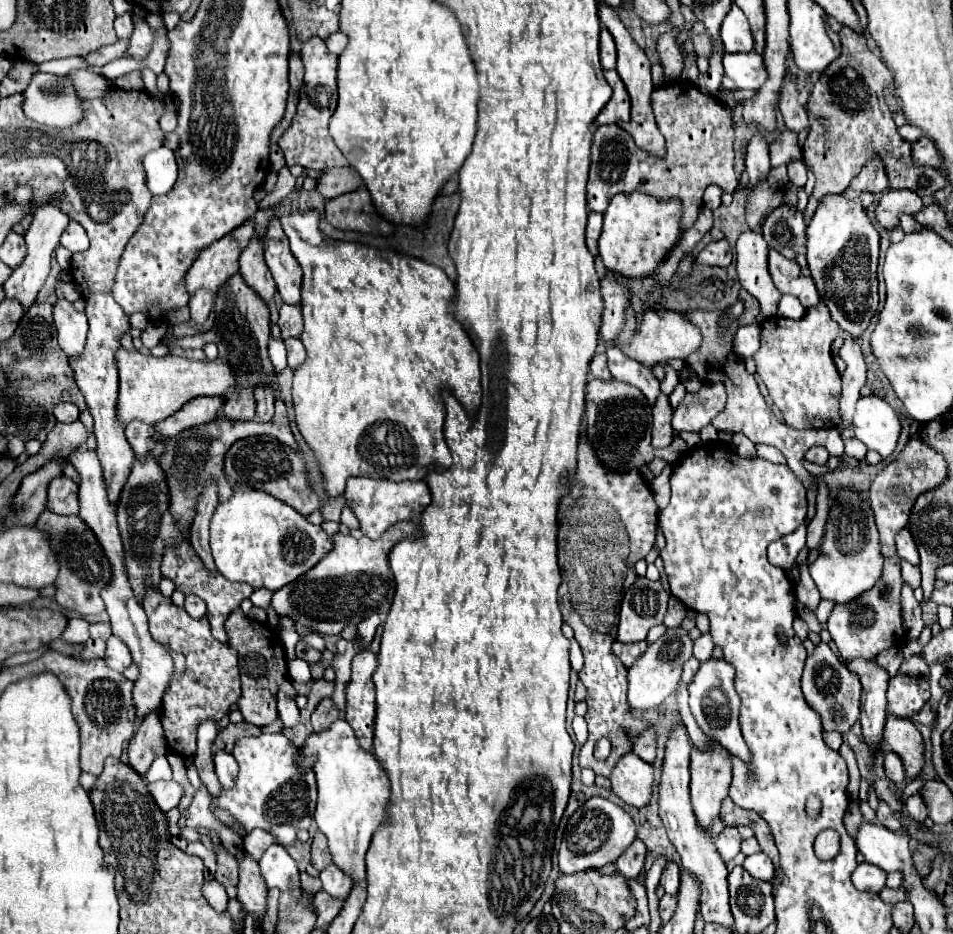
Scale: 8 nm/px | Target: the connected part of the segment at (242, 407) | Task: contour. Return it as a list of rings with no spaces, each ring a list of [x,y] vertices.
[[[235,389],[227,395],[223,415],[227,419],[239,419],[239,421],[253,421],[255,419],[255,397],[251,389]]]

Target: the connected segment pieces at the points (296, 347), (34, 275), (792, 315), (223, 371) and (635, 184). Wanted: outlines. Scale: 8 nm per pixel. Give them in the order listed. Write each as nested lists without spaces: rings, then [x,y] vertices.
[[[297,337],[285,339],[285,347],[287,347],[289,367],[291,367],[291,369],[297,369],[297,367],[305,361],[305,347],[303,347],[301,339],[297,339]]]
[[[39,205],[33,213],[33,223],[29,225],[27,233],[25,233],[25,243],[27,243],[27,255],[23,259],[23,263],[19,267],[13,269],[11,277],[5,281],[3,291],[7,299],[17,299],[21,303],[21,307],[25,311],[29,311],[29,307],[35,303],[39,289],[43,287],[47,275],[49,275],[49,263],[51,263],[51,253],[55,251],[55,247],[59,245],[59,237],[65,231],[69,223],[69,217],[53,205]]]
[[[781,295],[777,315],[787,317],[787,319],[801,319],[801,317],[805,315],[805,307],[803,307],[801,301],[795,299],[793,295]]]
[[[117,351],[119,367],[119,399],[117,399],[117,419],[125,427],[131,421],[143,421],[147,425],[161,423],[169,415],[175,415],[185,403],[197,395],[223,395],[233,385],[233,373],[223,359],[215,361],[189,361],[175,355],[165,355],[161,359],[153,355],[143,355],[139,351]]]
[[[677,81],[675,85],[657,87],[651,95],[653,113],[659,131],[667,141],[667,157],[651,157],[643,153],[629,133],[619,125],[601,125],[595,129],[591,149],[591,171],[587,183],[589,211],[603,213],[617,193],[647,193],[659,201],[681,201],[681,229],[689,229],[703,205],[703,193],[709,185],[719,185],[725,193],[733,193],[737,177],[733,171],[733,121],[729,109],[713,95],[695,89],[693,83]]]

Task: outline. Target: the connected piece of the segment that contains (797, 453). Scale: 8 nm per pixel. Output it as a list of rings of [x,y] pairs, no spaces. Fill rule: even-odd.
[[[689,311],[687,313],[687,319],[691,323],[695,323],[701,329],[701,335],[703,335],[701,349],[695,351],[687,359],[687,365],[695,371],[695,375],[701,381],[721,381],[725,385],[725,389],[727,389],[725,409],[711,421],[711,425],[717,431],[727,431],[729,429],[729,431],[735,431],[735,433],[743,433],[753,443],[765,443],[765,445],[777,447],[785,455],[789,469],[797,475],[797,479],[801,479],[805,489],[811,489],[813,475],[803,467],[805,453],[811,447],[819,445],[819,447],[825,447],[830,456],[841,457],[844,454],[844,443],[841,441],[839,431],[835,427],[833,429],[807,429],[807,431],[799,431],[799,429],[791,429],[785,423],[777,421],[777,417],[773,415],[773,411],[765,403],[765,399],[763,399],[763,395],[761,395],[761,391],[757,387],[755,377],[745,371],[745,363],[731,349],[733,335],[737,331],[737,321],[733,321],[731,327],[727,329],[727,335],[721,337],[719,317],[721,317],[719,311]]]

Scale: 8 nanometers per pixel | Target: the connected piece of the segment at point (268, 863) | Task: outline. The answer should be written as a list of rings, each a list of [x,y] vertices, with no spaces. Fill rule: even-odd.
[[[271,845],[259,861],[261,875],[265,879],[267,889],[277,887],[283,893],[289,893],[293,899],[301,897],[301,881],[295,859],[281,847]]]

